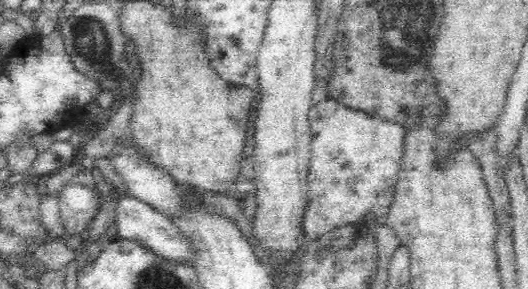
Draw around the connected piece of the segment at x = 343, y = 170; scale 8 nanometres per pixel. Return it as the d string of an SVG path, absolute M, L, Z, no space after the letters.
M335 99L321 101L311 106L307 114L309 126L309 160L305 183L307 192L301 206L301 231L313 240L329 228L340 227L345 222L361 220L367 211L374 213L377 221L385 219L395 191L400 162L403 160L406 131L393 122L376 121L358 110L349 108Z

